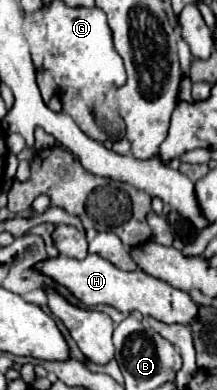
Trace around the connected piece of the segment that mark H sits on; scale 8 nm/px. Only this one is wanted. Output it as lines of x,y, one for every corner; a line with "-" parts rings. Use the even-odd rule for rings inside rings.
88,254
84,260
76,260
76,258
68,258
68,256
48,258
48,260
42,260
40,264
36,264
36,272
44,274
44,276
52,278
56,284
68,288
76,300
80,300
82,304
86,304
90,308
98,306
98,304
108,304
124,314
138,310
144,316
150,314
152,318
166,322
166,324
192,324
198,316
198,306
186,292
172,288
170,284
166,284
154,276
148,276
142,270
134,270
134,272
120,270
96,254

